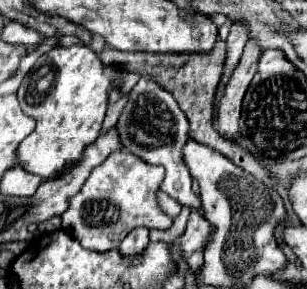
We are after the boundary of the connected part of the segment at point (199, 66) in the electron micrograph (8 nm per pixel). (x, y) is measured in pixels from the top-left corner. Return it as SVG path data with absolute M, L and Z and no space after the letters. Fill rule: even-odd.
M217 41L211 53L193 53L193 55L153 55L153 53L121 53L115 51L111 47L103 47L99 51L99 57L103 61L105 67L119 67L121 71L127 73L139 73L139 75L149 75L153 77L163 89L167 89L169 93L173 93L175 101L179 103L179 107L185 111L191 131L189 137L195 139L201 145L207 145L219 153L223 153L225 157L229 157L237 167L245 169L247 173L255 175L257 179L265 179L269 177L269 173L265 171L265 167L253 157L249 155L247 149L239 147L233 141L223 139L215 127L213 127L213 99L215 99L215 91L223 73L223 63L225 63L225 41Z

